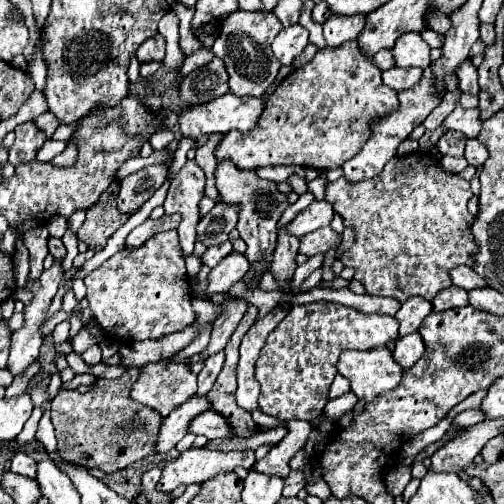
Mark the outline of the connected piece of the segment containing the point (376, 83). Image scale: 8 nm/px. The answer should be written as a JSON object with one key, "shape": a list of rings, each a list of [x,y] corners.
{"shape":[[[356,41],[342,43],[340,47],[326,47],[300,69],[294,69],[270,95],[260,121],[250,131],[230,131],[214,149],[216,161],[230,159],[238,169],[256,169],[266,165],[300,165],[316,167],[318,171],[330,171],[342,167],[352,159],[370,135],[370,121],[388,115],[396,109],[396,91],[384,87],[380,79],[382,71],[372,63],[372,57],[364,55]]]}

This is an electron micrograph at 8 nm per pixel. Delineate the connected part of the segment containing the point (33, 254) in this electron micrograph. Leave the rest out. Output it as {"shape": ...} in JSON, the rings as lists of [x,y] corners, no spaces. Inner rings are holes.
{"shape":[[[36,227],[24,235],[24,245],[30,251],[30,279],[36,281],[44,271],[44,257],[48,255],[48,237],[49,233],[46,227]]]}

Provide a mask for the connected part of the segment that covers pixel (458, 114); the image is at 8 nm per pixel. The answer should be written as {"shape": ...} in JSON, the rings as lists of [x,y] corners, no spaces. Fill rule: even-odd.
{"shape":[[[458,103],[458,105],[454,107],[454,111],[444,119],[442,127],[460,131],[460,133],[464,133],[466,137],[474,139],[474,137],[478,137],[482,123],[480,123],[480,119],[476,119],[476,109],[464,109],[464,107]]]}

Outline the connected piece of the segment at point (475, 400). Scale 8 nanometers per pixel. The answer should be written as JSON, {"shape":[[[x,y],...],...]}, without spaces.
{"shape":[[[488,388],[472,394],[471,396],[466,398],[464,401],[460,402],[458,405],[452,408],[449,411],[448,415],[446,415],[446,417],[453,419],[462,411],[479,408],[482,400],[487,395],[487,392],[488,392]]]}

